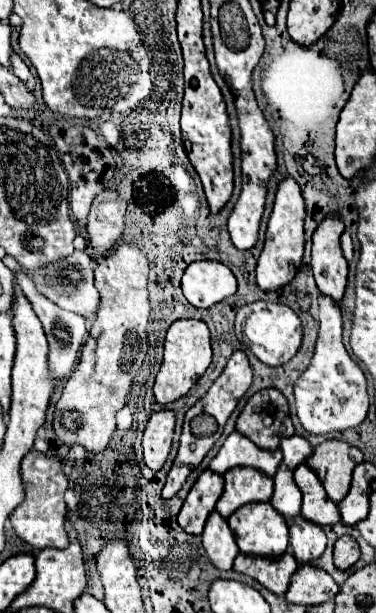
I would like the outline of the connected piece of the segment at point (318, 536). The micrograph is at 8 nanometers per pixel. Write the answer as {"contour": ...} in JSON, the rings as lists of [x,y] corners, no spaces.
{"contour":[[[296,516],[290,524],[290,548],[298,564],[312,562],[322,556],[326,548],[326,534],[318,524]]]}

